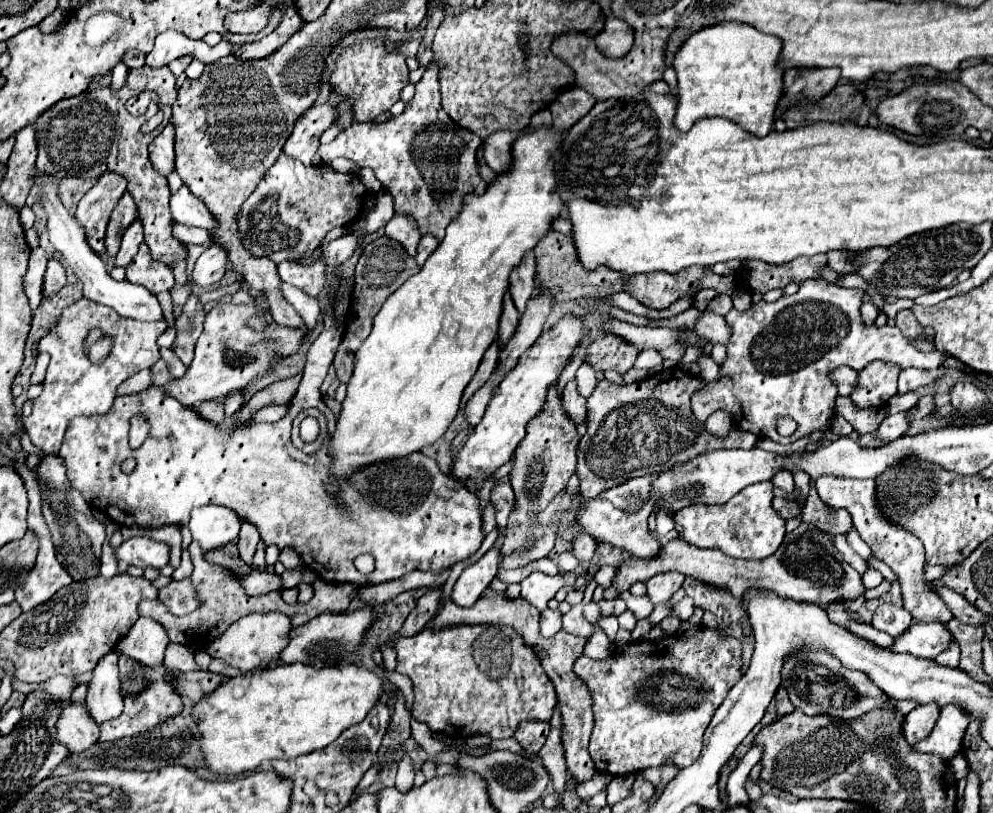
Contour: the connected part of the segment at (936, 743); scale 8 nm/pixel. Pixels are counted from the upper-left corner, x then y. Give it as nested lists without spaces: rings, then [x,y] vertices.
[[[948,703],[942,707],[934,731],[918,745],[914,745],[914,749],[922,753],[936,753],[944,761],[950,761],[956,751],[960,751],[960,743],[970,721],[972,717],[968,715],[968,711],[964,711],[964,707]]]

